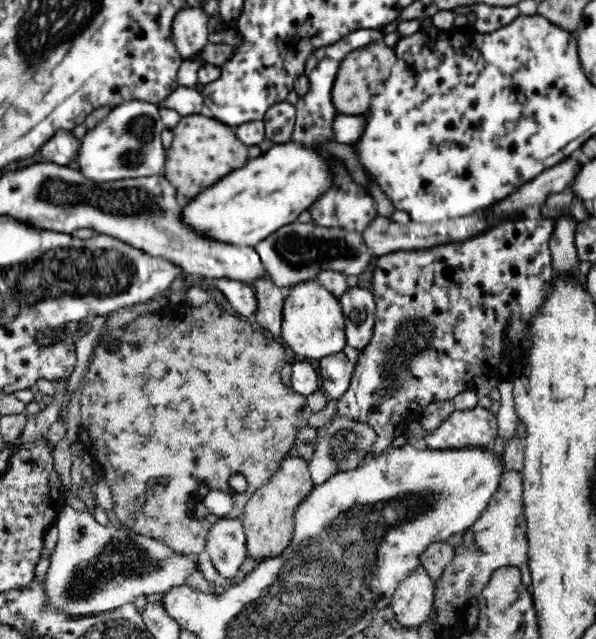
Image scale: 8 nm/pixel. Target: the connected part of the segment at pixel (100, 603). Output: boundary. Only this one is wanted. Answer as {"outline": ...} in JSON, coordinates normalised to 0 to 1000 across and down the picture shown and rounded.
{"outline":[[[109,787],[96,808],[94,822],[96,854],[87,862],[82,887],[74,901],[74,925],[77,941],[84,947],[124,967],[180,959],[200,948],[223,944],[232,933],[247,934],[272,926],[277,930],[297,917],[315,915],[317,901],[329,894],[337,895],[331,876],[315,875],[310,867],[289,861],[265,844],[220,836],[218,829],[195,828],[188,822],[174,823],[161,815],[158,803],[149,798],[136,801]]]}

